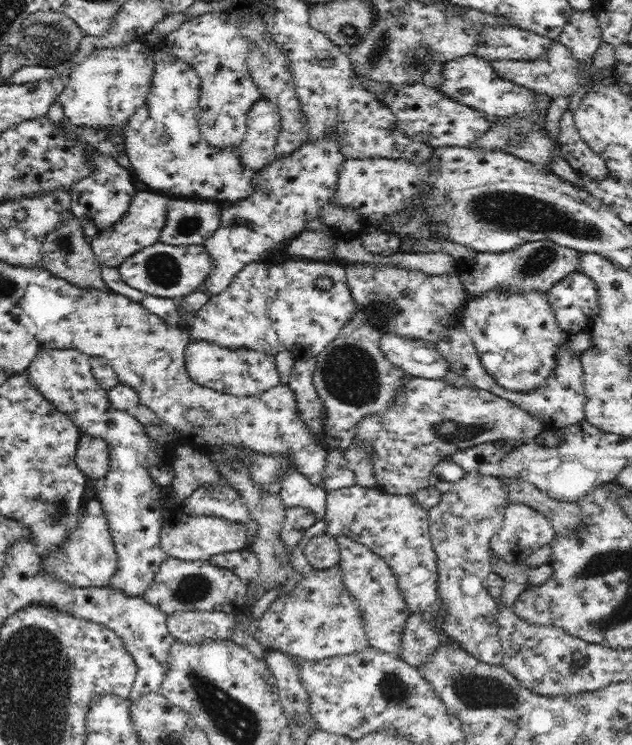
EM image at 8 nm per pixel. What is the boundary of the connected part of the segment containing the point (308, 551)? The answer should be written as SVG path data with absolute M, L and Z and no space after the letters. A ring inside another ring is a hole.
M325 532L310 538L303 548L303 554L314 569L332 568L340 562L340 551L336 538Z

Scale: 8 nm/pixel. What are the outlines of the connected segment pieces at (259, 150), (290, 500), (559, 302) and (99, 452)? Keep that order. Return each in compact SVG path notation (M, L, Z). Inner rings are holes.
M262 98L252 105L247 115L247 132L239 147L244 166L259 171L278 158L275 148L281 124L278 108L269 100Z
M288 468L280 486L280 498L284 506L309 508L318 521L325 519L326 491L320 485L312 484L308 477L296 468Z
M580 270L564 276L546 292L546 297L556 315L556 323L566 337L585 329L591 330L600 312L598 287Z
M82 432L76 446L75 463L86 476L104 478L110 468L107 441Z

